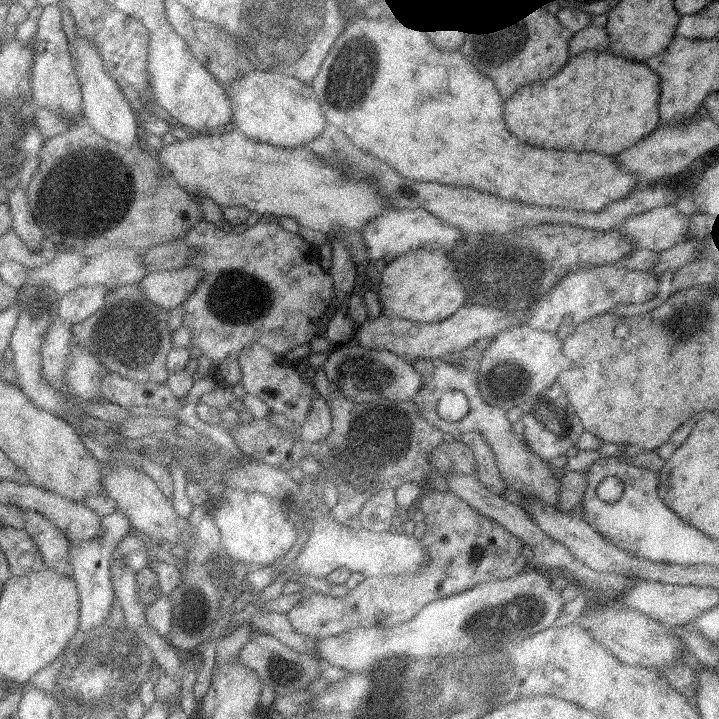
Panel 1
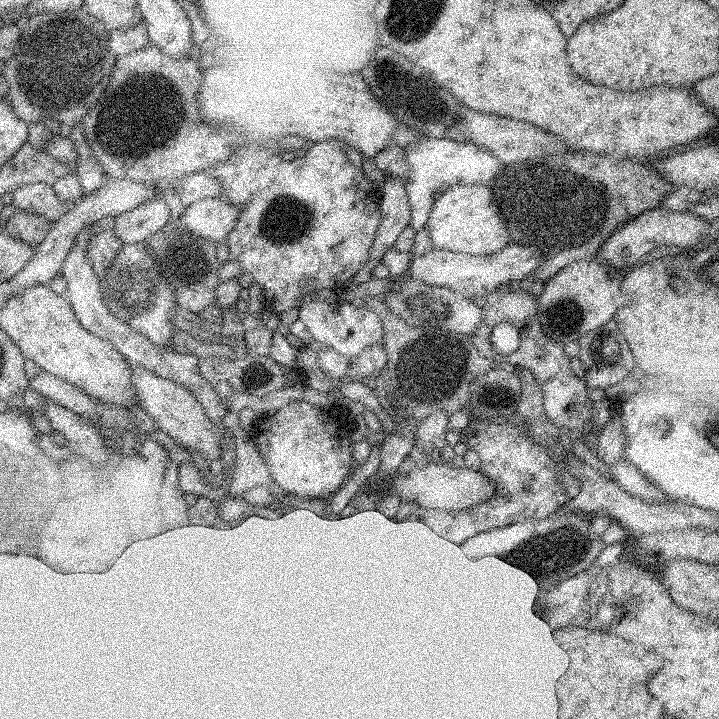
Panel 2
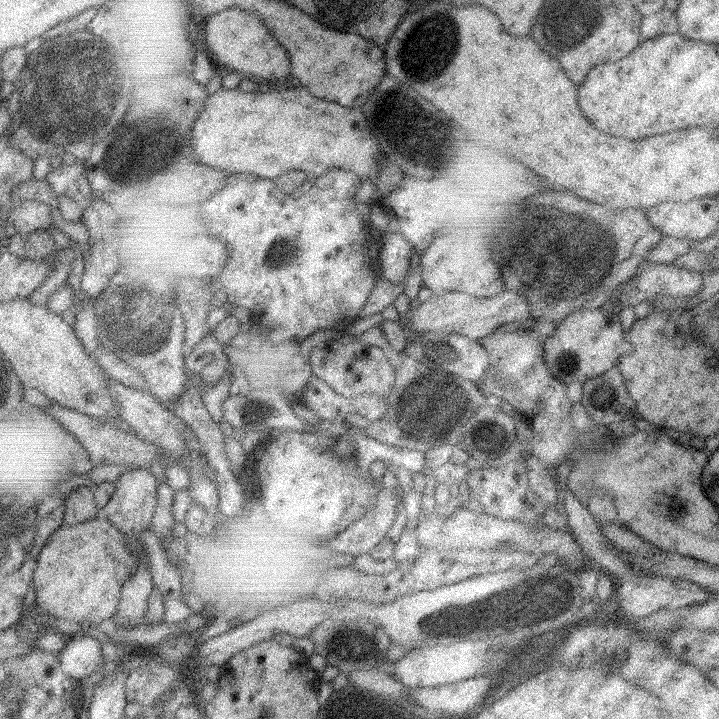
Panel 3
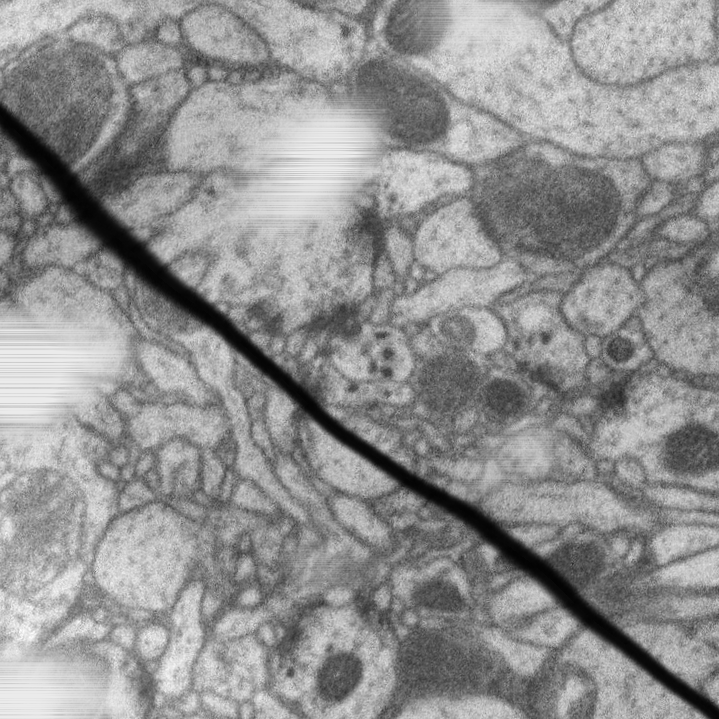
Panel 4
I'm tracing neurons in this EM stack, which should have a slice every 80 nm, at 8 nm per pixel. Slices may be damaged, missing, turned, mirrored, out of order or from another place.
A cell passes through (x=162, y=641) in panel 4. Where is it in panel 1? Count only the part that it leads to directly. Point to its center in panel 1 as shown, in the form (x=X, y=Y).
(x=38, y=710)

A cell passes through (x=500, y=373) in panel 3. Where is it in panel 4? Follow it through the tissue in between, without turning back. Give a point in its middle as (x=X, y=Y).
(x=538, y=340)

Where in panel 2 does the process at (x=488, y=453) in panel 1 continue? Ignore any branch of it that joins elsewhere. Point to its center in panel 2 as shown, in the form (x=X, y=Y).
(x=530, y=409)

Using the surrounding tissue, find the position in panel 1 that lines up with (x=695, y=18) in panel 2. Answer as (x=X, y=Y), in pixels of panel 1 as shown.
(x=633, y=80)

